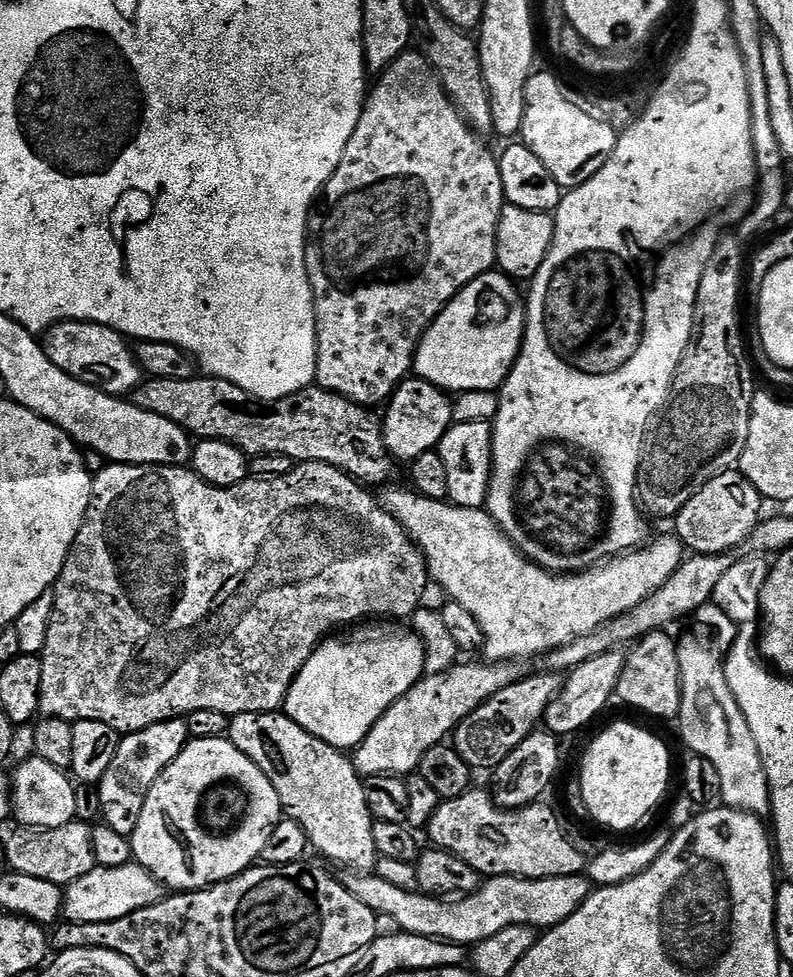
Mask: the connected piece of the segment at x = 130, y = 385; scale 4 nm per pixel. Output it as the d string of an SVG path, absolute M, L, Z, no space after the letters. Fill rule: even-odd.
M65 320L48 329L42 343L44 352L50 358L50 362L54 362L54 366L58 366L58 370L62 370L106 394L124 398L142 382L140 365L136 363L136 357L130 344L128 348L124 339L125 337L121 333L107 328L106 325L89 324L86 320Z

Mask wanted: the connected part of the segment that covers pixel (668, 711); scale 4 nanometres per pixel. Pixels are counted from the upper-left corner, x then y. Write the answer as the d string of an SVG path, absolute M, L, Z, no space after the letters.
M664 630L647 632L641 640L631 645L625 655L622 674L618 678L615 695L624 704L629 704L636 712L645 712L648 716L657 716L660 720L675 721L680 714L682 686L680 685L680 667L678 666L677 641L668 637Z

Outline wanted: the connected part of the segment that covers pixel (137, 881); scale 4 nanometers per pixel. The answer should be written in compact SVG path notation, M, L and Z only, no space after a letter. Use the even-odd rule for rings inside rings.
M129 862L113 868L97 866L90 870L90 874L82 874L82 878L64 888L62 916L70 924L114 922L118 918L126 918L126 914L134 914L134 910L156 904L161 898L160 881L153 878L142 865Z

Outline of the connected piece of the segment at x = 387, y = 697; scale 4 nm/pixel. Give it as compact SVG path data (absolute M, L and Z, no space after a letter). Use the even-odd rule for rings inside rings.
M332 634L317 644L316 649L310 654L310 658L306 662L306 666L302 666L302 670L297 674L295 682L290 686L290 690L284 699L283 713L294 722L298 722L298 726L302 726L302 730L306 730L310 734L314 734L314 738L322 738L322 742L326 742L330 746L341 750L354 750L366 738L366 734L384 717L384 711L394 703L398 698L405 696L412 687L425 675L424 667L424 643L421 642L419 636L415 634L407 634L408 636L336 636L340 634Z

